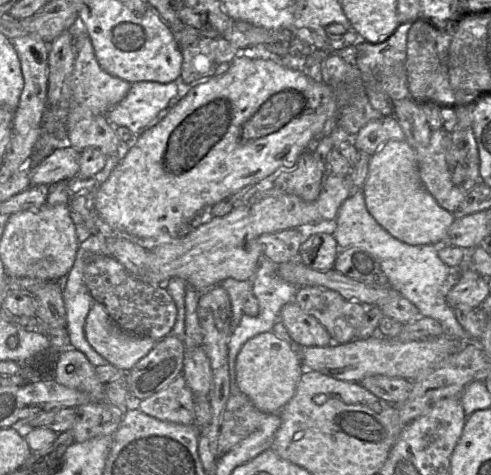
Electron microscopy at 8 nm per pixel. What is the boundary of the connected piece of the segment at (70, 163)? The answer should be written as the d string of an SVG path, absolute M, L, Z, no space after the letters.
M72 146L58 147L36 163L30 173L31 185L54 185L78 175L81 152Z

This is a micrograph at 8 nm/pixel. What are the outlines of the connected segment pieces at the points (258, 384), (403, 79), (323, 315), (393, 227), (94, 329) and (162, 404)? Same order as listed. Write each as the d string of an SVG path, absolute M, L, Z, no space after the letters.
M269 331L245 342L237 355L235 370L239 390L253 405L263 413L279 414L294 396L298 381L305 369L296 350Z
M412 23L400 24L382 43L363 41L357 45L357 64L363 83L368 82L369 77L375 77L392 103L410 97L405 61L408 32Z
M317 286L300 287L293 301L304 312L315 317L337 344L355 339L367 309L357 301L344 299L336 291Z
M390 140L374 153L362 192L368 212L391 236L409 245L442 245L453 224L453 213L443 209L424 187L414 149L406 140Z
M99 302L91 307L84 332L91 347L122 372L131 370L156 344L150 337L139 337L122 331Z
M183 374L160 392L138 403L141 412L164 422L193 424L194 394Z

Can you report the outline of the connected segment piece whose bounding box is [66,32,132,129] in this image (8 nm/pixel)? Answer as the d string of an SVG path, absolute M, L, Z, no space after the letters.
M86 32L75 39L76 58L71 76L71 97L69 102L66 129L72 128L83 119L104 115L119 104L128 94L131 83L105 72L99 65L91 40Z

